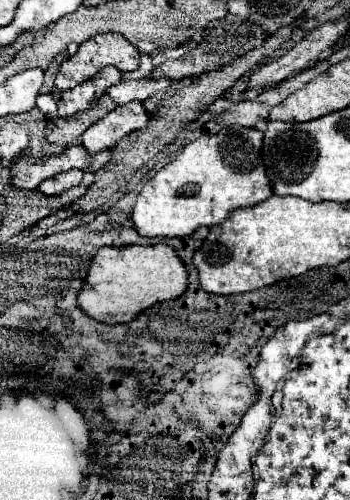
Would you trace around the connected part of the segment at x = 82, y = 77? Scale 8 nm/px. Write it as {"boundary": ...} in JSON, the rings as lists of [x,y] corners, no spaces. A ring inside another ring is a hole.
{"boundary":[[[99,34],[79,46],[75,56],[63,60],[57,74],[57,88],[67,90],[93,78],[103,66],[117,66],[123,72],[139,68],[139,50],[121,34]]]}

